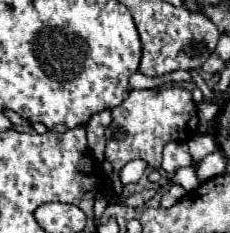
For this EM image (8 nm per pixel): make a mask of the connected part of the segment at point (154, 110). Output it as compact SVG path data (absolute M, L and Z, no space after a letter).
M171 86L163 90L131 90L129 98L113 108L113 122L107 128L105 158L113 164L113 170L121 170L129 160L141 158L149 168L161 166L163 146L169 142L187 142L197 134L199 118L197 106L187 88Z

